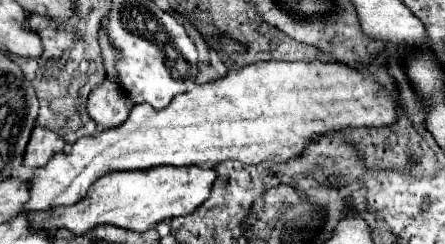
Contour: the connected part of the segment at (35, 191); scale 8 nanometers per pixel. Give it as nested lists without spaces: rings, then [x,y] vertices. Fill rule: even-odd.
[[[380,54],[366,70],[354,70],[346,64],[324,62],[256,62],[246,68],[232,70],[216,82],[202,84],[190,92],[176,96],[166,108],[156,110],[150,104],[136,104],[128,120],[98,136],[78,138],[70,150],[54,154],[54,158],[34,172],[30,178],[30,200],[26,210],[46,210],[54,206],[70,206],[86,196],[88,188],[104,174],[118,170],[142,170],[162,164],[186,166],[198,164],[212,168],[226,160],[244,164],[258,164],[264,160],[286,162],[298,156],[306,144],[320,134],[328,134],[346,126],[388,126],[394,122],[398,100],[394,96],[394,80],[384,68],[384,54]]]

